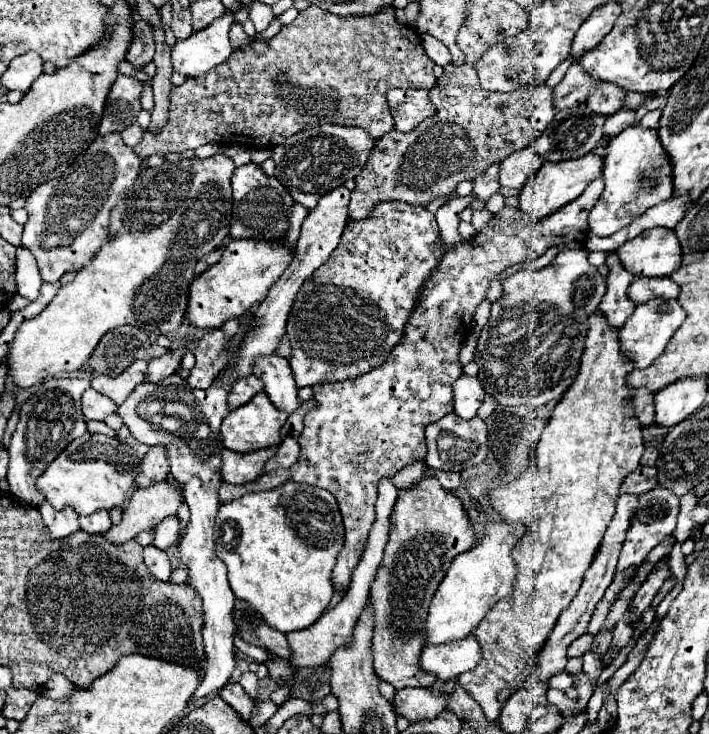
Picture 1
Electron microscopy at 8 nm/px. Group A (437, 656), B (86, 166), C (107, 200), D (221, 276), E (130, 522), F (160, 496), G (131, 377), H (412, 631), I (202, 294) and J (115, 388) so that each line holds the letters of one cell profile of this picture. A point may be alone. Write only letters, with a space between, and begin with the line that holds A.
A
B C
D I
E F
G J
H

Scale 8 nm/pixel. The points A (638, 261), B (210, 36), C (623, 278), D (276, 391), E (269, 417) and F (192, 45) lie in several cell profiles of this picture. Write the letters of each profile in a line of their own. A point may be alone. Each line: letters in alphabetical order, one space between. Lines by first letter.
A
B F
C
D
E

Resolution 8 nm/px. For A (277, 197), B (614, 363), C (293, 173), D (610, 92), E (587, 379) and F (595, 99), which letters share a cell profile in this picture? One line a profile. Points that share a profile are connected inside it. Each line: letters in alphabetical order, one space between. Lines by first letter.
A
B E
C
D F

